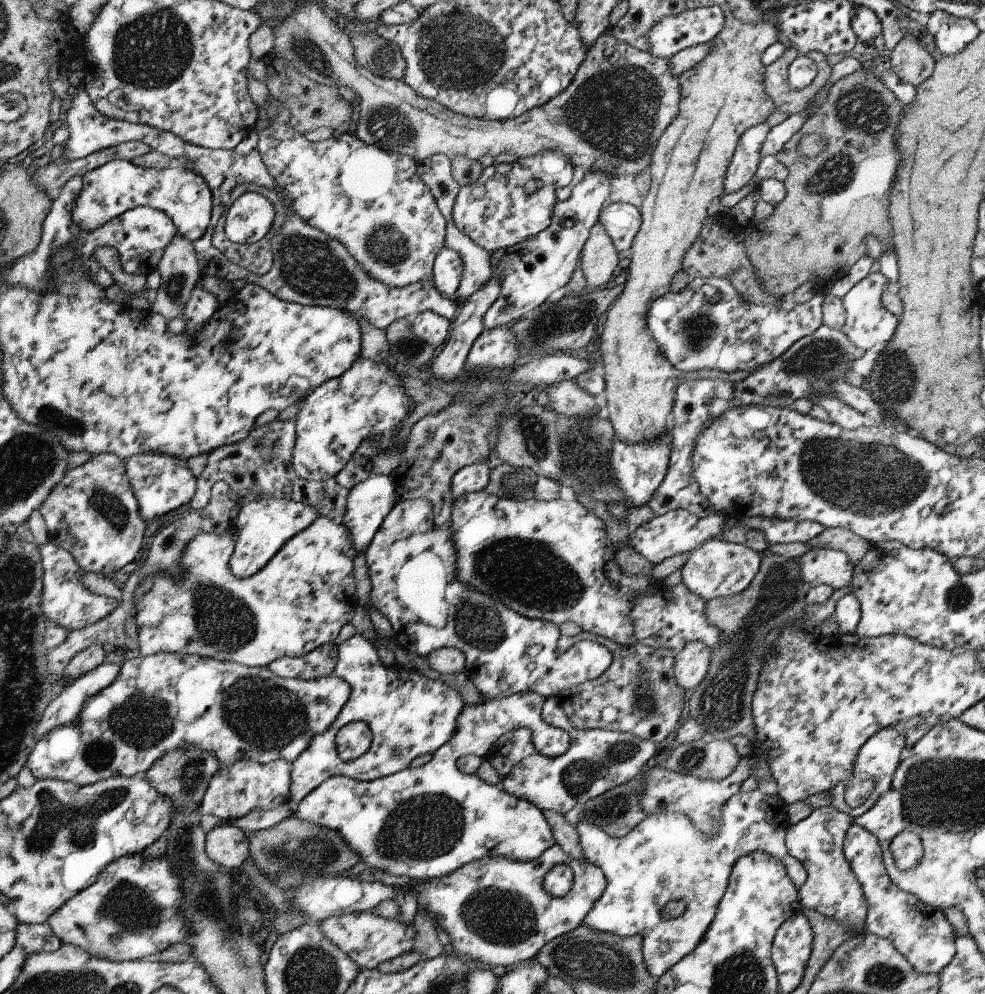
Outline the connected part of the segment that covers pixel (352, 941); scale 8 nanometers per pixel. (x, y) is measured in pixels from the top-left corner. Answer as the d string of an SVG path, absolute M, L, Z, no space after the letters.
M367 911L328 917L320 922L319 926L326 938L344 950L358 964L360 970L380 968L383 962L412 950L415 939L415 928L412 923L405 925L399 920L385 919Z

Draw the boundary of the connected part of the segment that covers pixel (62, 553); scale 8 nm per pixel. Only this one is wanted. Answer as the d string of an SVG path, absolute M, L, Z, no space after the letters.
M48 541L39 546L39 553L43 566L40 608L48 621L66 627L68 631L74 631L83 629L86 625L94 625L119 606L117 599L93 594L82 586L81 566L76 562L74 555L64 550L64 547L56 546L56 543Z

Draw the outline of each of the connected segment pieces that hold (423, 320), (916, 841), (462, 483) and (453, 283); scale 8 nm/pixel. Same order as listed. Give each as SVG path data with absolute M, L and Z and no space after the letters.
M422 311L412 317L411 329L432 348L446 342L452 323L447 318L432 311Z
M909 830L899 832L891 840L889 849L896 866L904 871L916 866L923 857L921 837Z
M485 461L484 463L472 463L461 468L451 478L451 492L454 500L476 491L484 491L493 464L492 461Z
M446 245L435 258L432 269L433 285L444 296L456 296L463 273L463 260L458 251Z

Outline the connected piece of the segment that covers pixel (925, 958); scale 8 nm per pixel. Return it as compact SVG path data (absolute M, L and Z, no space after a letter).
M852 825L843 842L846 860L854 868L854 874L862 882L868 908L865 932L893 942L898 952L920 974L939 975L955 957L957 936L942 914L942 910L923 903L917 896L904 892L891 881L885 864L882 864L882 848L879 840L860 825Z

